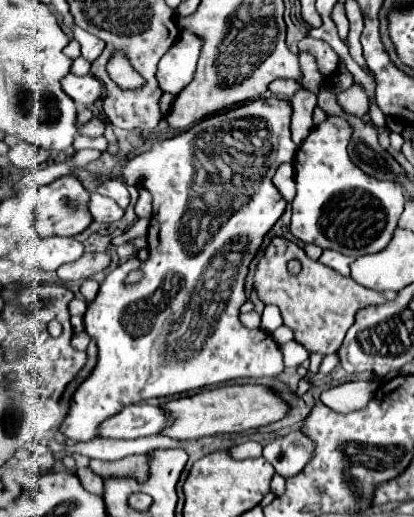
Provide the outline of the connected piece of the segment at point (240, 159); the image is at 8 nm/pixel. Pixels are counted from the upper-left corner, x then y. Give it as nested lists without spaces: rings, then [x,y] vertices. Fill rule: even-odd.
[[[276,97],[256,99],[224,115],[204,119],[174,139],[156,143],[150,151],[134,155],[124,165],[122,173],[126,181],[136,185],[140,179],[140,185],[146,187],[154,197],[152,219],[146,235],[150,255],[146,261],[126,261],[108,273],[94,303],[84,315],[86,333],[98,343],[98,365],[72,397],[70,413],[62,423],[66,437],[74,441],[88,441],[96,437],[96,429],[106,417],[118,413],[124,405],[140,403],[150,397],[180,395],[184,391],[194,391],[234,379],[260,379],[282,373],[282,353],[272,335],[264,333],[262,329],[246,329],[238,321],[238,309],[244,303],[244,279],[248,265],[254,259],[262,237],[272,229],[286,207],[284,197],[272,183],[272,175],[280,163],[292,161],[294,151],[298,149],[292,141],[290,119],[292,107],[288,101],[280,101]],[[268,125],[286,129],[276,129],[272,137]],[[134,269],[142,271],[142,279],[128,285],[126,277]]]

